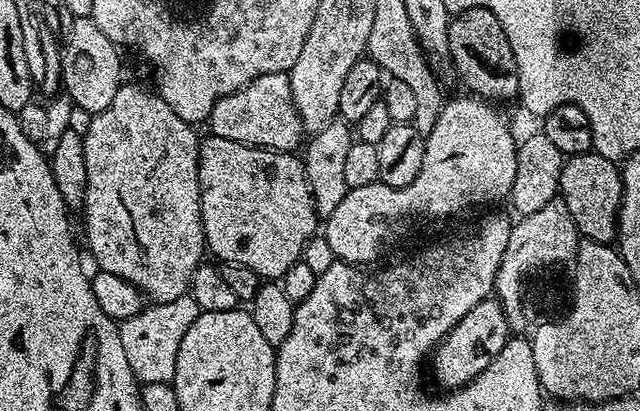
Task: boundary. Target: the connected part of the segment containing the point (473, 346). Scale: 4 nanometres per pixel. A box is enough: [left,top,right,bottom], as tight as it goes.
[431,298,510,389]

